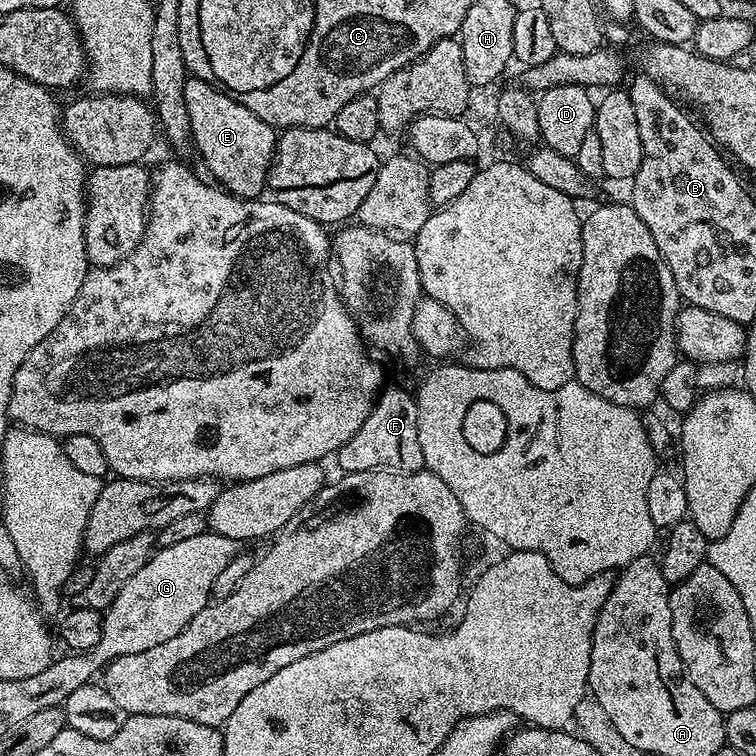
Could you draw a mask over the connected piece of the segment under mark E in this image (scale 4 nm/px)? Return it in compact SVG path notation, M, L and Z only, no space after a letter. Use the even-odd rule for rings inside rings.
M189 78L186 82L186 110L190 113L192 144L200 151L203 167L210 170L212 180L225 192L240 196L244 200L259 197L265 191L268 171L272 169L272 158L276 155L277 129L271 128L258 114L250 114L246 106L234 102L225 92L219 92L213 84L204 80Z

